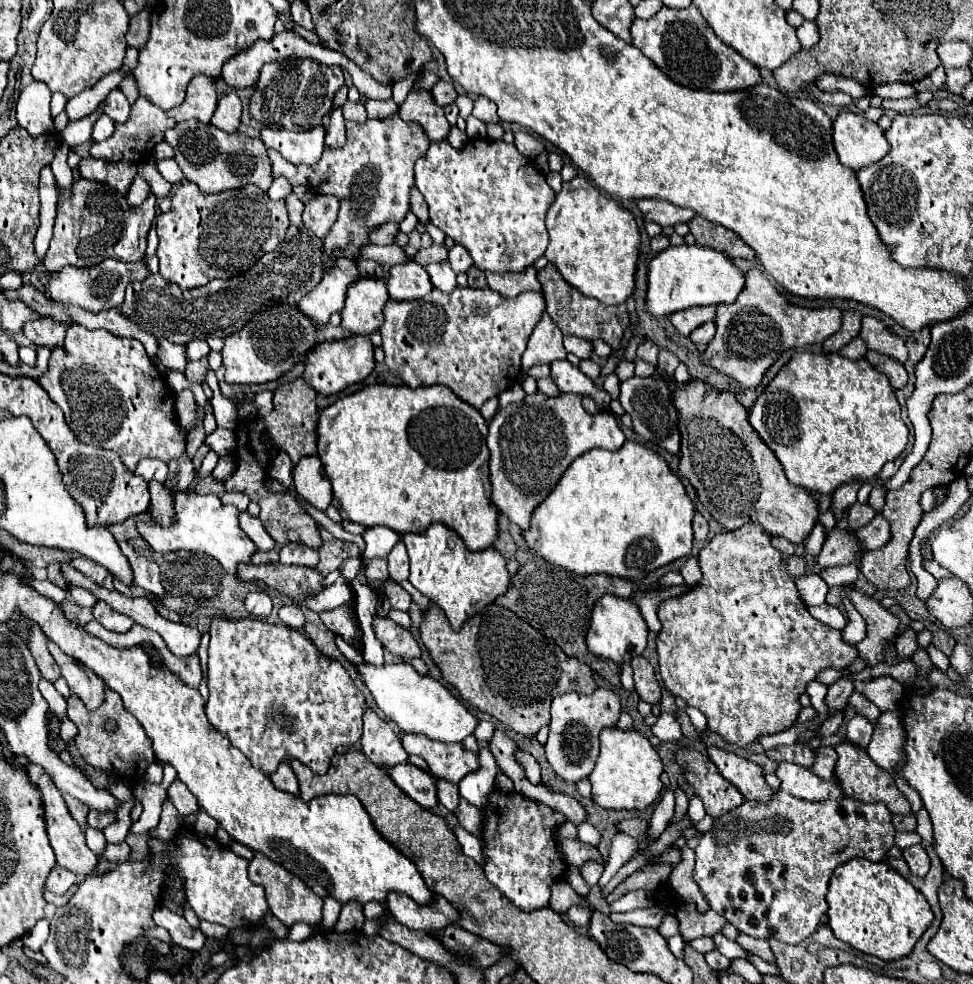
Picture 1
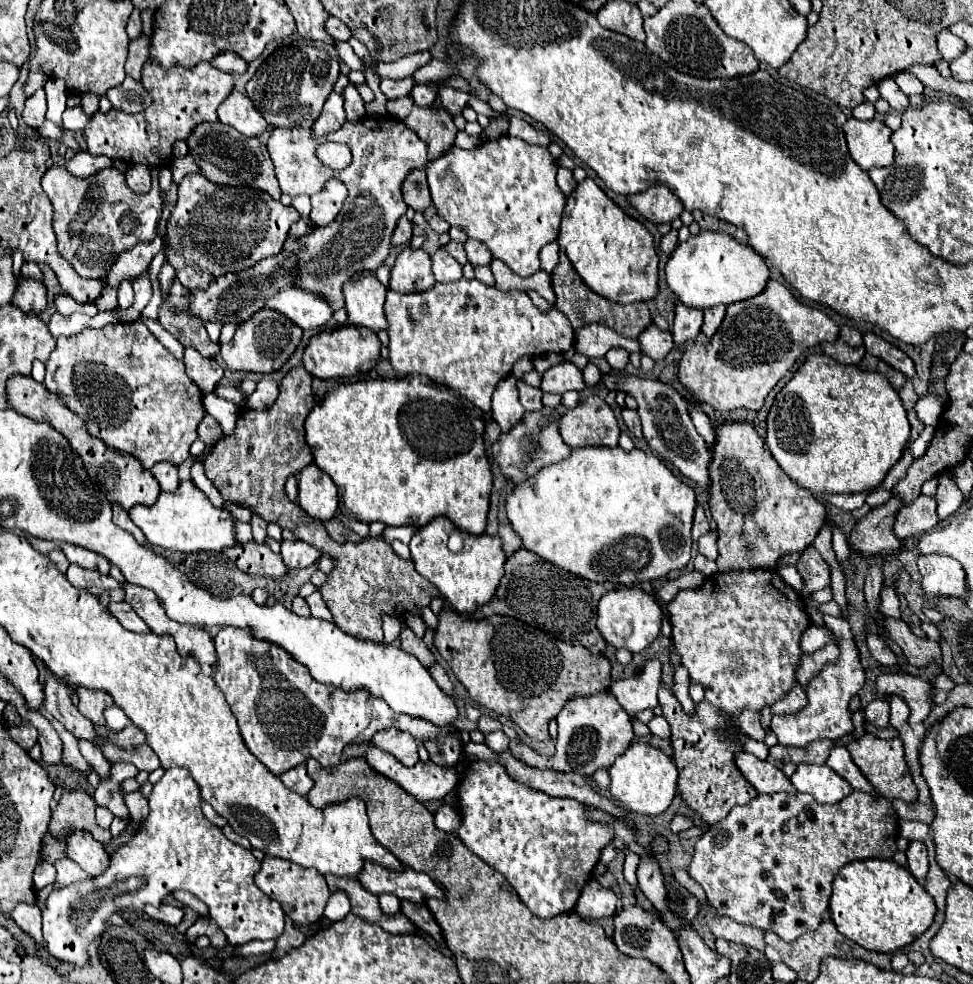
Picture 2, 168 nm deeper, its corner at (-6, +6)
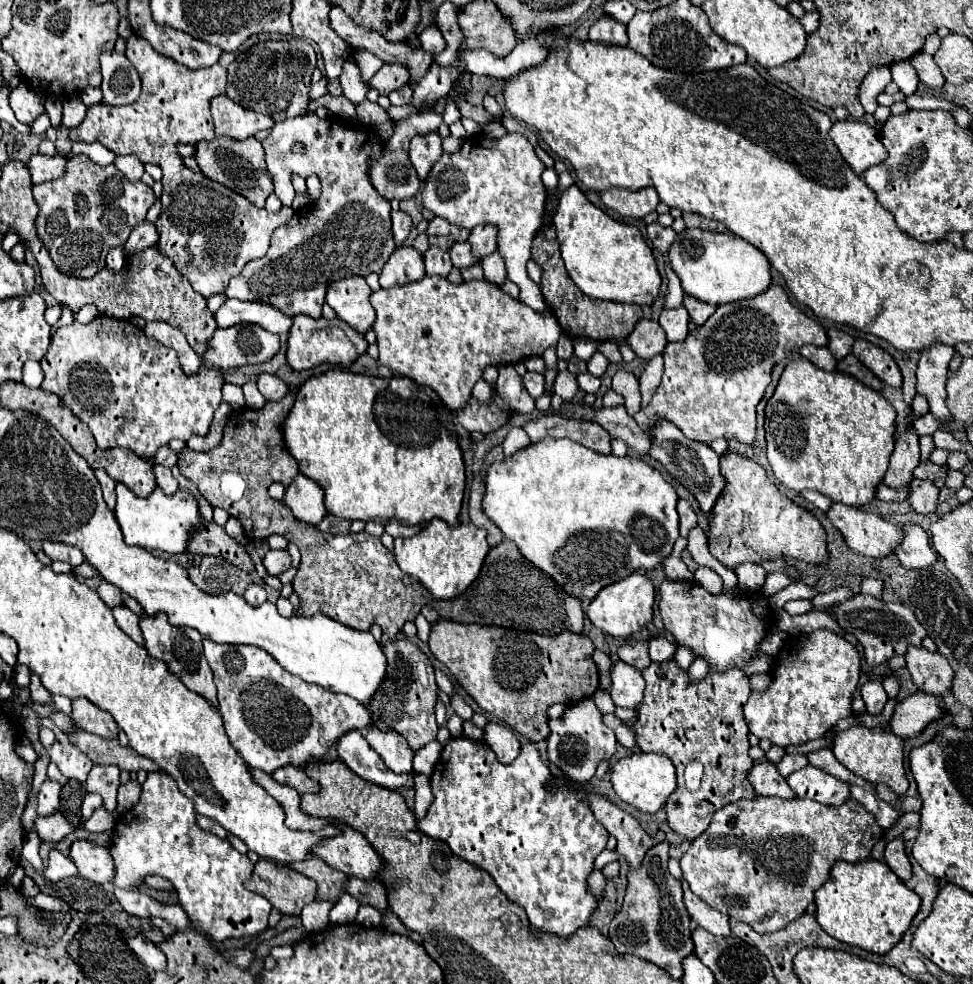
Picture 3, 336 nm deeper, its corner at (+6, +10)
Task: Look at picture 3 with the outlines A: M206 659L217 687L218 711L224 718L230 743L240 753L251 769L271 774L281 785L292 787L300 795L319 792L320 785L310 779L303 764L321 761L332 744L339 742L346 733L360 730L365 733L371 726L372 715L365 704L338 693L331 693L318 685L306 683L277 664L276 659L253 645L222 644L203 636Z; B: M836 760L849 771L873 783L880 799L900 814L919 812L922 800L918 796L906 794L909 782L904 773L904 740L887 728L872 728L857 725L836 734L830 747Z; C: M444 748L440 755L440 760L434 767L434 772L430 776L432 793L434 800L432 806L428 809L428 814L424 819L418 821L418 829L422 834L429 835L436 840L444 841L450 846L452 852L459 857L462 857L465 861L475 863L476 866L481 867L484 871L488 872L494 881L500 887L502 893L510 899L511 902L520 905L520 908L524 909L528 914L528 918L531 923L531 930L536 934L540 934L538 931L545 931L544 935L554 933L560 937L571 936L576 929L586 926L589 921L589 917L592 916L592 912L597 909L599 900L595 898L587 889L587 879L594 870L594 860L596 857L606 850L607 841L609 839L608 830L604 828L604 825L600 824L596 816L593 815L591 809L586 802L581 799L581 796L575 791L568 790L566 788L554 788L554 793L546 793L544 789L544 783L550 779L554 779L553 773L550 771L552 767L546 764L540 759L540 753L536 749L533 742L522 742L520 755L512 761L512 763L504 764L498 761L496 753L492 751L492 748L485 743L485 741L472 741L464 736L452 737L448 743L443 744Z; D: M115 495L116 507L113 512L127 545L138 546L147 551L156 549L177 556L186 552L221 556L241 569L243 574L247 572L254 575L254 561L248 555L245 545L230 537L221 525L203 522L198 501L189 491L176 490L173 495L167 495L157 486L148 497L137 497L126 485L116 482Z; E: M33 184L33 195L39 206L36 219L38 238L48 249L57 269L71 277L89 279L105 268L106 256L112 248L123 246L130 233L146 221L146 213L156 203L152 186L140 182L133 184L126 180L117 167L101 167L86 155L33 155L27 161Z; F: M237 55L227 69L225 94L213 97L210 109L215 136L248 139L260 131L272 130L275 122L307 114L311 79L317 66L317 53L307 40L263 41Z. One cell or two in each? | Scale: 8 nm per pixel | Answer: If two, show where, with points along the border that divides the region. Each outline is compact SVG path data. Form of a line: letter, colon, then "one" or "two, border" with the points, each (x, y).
A: two, border (302, 766), (286, 764), (280, 766), (271, 774)
B: two, border (875, 785), (879, 783), (886, 784), (897, 794), (905, 794)
C: one
D: two, border (203, 522), (187, 545), (188, 551)
E: two, border (70, 155), (66, 163), (65, 172), (61, 176), (33, 185)
F: two, border (224, 94), (237, 104), (267, 114), (275, 121)

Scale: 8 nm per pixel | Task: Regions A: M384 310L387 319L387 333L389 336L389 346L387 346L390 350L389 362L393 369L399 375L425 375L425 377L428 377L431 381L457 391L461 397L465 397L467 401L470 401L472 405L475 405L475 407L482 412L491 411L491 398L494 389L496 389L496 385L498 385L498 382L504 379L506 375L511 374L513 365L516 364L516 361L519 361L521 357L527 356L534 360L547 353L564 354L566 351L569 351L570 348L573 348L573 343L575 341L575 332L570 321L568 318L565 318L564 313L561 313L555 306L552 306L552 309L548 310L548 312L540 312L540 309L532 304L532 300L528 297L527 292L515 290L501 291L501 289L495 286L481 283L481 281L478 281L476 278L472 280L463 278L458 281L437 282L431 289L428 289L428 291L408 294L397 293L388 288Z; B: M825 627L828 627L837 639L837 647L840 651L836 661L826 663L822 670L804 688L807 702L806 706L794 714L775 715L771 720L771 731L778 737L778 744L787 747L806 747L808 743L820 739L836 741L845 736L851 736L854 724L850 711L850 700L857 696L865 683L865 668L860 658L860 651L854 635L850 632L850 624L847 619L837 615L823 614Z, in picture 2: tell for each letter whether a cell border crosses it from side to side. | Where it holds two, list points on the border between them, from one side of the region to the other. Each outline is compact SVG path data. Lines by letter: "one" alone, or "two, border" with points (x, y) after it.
A: one
B: one

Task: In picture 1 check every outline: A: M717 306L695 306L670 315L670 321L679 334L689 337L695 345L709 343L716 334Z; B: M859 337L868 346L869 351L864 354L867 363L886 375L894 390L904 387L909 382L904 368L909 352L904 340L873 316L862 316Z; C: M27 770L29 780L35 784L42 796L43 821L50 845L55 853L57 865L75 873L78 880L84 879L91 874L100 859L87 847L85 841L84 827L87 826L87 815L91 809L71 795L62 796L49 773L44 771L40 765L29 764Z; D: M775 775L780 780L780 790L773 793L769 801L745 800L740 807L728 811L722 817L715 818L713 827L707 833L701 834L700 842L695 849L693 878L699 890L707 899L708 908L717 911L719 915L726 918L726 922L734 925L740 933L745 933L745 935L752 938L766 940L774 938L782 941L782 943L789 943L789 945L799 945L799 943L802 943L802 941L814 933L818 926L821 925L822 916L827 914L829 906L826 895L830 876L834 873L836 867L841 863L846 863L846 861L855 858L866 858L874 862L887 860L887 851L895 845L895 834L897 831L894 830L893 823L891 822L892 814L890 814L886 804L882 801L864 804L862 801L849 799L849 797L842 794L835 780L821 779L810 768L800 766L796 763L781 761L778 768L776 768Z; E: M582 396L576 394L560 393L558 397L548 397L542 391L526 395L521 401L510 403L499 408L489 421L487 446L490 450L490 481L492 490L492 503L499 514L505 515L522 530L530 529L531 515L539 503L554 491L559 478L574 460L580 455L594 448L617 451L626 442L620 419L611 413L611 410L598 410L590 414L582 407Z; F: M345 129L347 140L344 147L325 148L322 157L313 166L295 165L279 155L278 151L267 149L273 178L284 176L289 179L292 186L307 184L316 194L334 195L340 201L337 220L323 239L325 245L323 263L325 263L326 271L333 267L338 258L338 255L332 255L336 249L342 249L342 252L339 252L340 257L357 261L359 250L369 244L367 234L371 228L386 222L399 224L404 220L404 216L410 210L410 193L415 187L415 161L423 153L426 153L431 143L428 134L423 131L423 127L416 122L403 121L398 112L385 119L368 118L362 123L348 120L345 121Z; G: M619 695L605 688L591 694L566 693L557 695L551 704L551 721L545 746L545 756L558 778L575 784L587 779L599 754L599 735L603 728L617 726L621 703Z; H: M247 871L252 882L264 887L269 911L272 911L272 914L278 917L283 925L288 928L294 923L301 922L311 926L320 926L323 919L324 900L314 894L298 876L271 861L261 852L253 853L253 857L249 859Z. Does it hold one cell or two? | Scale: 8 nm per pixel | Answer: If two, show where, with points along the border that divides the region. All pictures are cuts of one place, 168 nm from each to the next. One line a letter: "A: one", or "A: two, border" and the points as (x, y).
A: two, border (714, 322), (712, 320), (704, 322), (689, 336)
B: two, border (869, 350), (872, 349), (887, 354), (903, 364)
C: two, border (64, 796), (63, 799), (69, 814), (83, 827)
D: two, border (780, 790), (810, 801), (845, 796)
E: one
F: one
G: one
H: one

